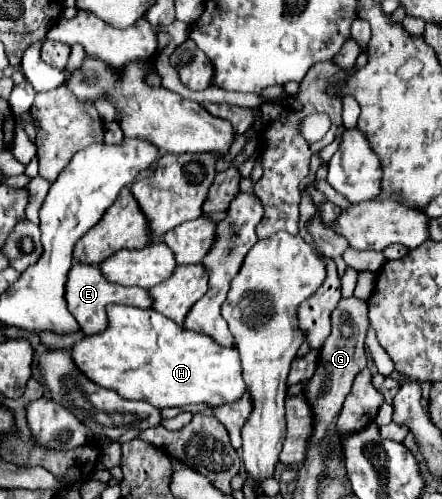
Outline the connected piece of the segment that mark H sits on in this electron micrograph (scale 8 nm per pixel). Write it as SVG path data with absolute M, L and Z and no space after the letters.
M108 305L108 329L96 335L86 335L70 347L74 365L96 385L114 389L124 399L148 401L156 407L184 407L190 403L208 403L210 407L232 403L246 393L242 381L242 367L236 349L224 349L200 333L188 333L188 329L168 321L154 309L136 309L124 305Z

